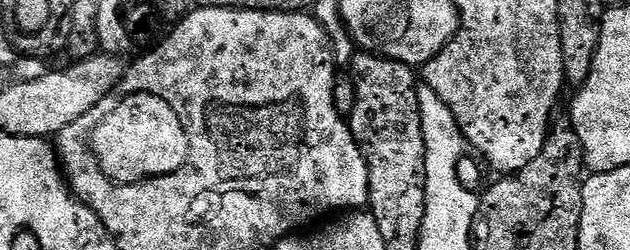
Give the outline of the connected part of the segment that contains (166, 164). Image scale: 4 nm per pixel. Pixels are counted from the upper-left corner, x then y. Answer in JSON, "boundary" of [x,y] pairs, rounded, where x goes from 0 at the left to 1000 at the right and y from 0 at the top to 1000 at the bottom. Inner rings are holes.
{"boundary":[[[225,328],[222,352],[190,368],[175,432],[149,480],[133,560],[133,600],[156,600],[162,664],[190,720],[213,720],[225,696],[267,688],[279,672],[295,616],[295,496],[279,424],[254,376],[244,328]]]}

